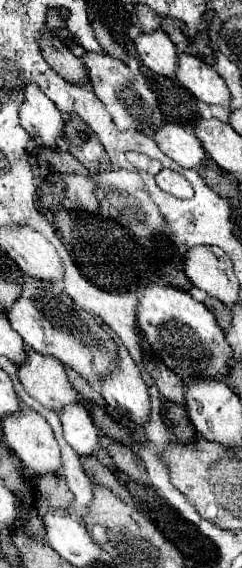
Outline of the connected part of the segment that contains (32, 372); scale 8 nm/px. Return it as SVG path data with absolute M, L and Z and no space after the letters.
M28 349L28 361L18 367L20 381L30 397L40 401L50 411L60 413L64 405L84 405L84 399L72 389L64 365L52 357Z

